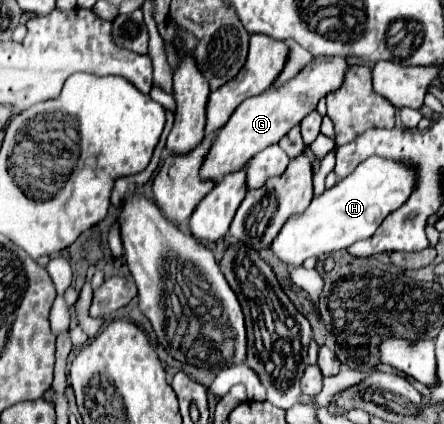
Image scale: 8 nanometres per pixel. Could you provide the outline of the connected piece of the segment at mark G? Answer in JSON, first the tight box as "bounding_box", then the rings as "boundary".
{"bounding_box":[200,56,348,182],"boundary":[[[324,56],[314,58],[308,68],[300,70],[292,80],[284,82],[280,88],[268,88],[266,92],[252,96],[236,108],[230,120],[218,130],[218,138],[208,152],[200,174],[208,180],[218,182],[230,172],[244,168],[246,162],[256,156],[260,150],[278,144],[280,138],[298,126],[310,112],[316,110],[316,104],[326,98],[330,92],[336,92],[344,82],[344,72],[348,70],[348,62],[342,56]]]}

